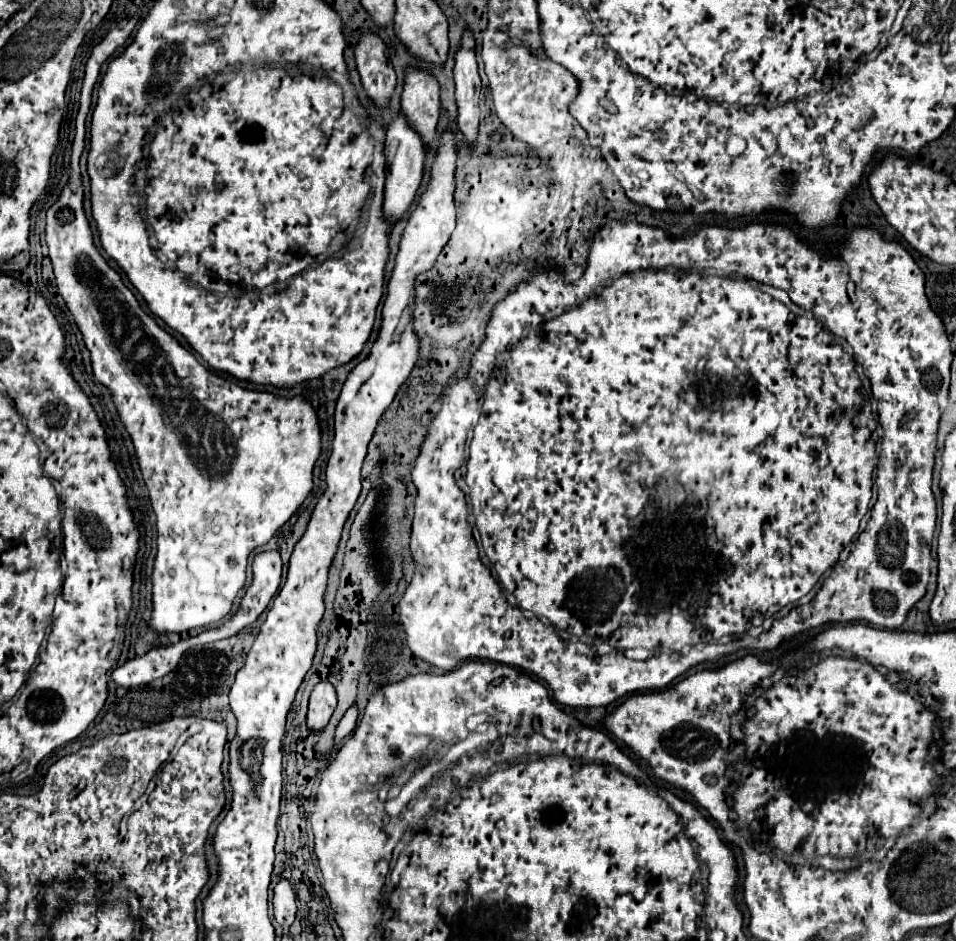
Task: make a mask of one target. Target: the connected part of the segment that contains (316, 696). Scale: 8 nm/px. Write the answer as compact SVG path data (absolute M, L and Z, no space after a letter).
M317 683L311 697L309 697L309 713L307 713L307 725L311 731L321 731L337 705L337 695L331 683Z

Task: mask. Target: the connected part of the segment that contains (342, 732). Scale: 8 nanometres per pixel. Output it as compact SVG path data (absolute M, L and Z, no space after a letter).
M353 705L343 717L341 717L341 721L339 721L339 725L337 725L337 729L335 729L335 743L339 743L341 739L345 739L351 731L353 731L353 727L355 727L355 721L357 721L357 707Z

